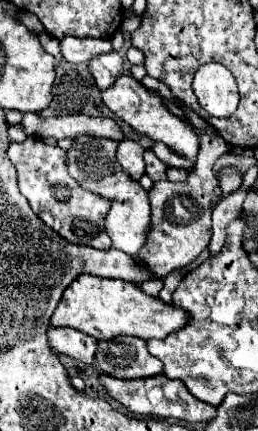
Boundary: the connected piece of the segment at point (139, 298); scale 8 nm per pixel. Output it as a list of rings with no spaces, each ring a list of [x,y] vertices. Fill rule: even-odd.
[[[80,275],[64,291],[54,315],[52,327],[78,329],[98,341],[112,339],[120,335],[134,335],[140,339],[164,339],[172,331],[178,331],[188,323],[188,315],[174,307],[162,303],[158,297],[144,295],[138,285],[122,279],[102,279],[94,275]]]

